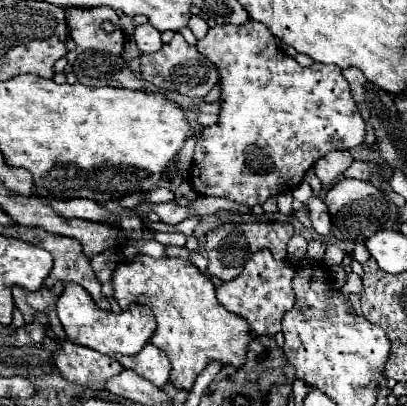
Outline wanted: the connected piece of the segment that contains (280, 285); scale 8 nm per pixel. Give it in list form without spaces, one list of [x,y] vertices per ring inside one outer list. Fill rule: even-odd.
[[[260,250],[246,262],[242,274],[230,282],[222,282],[216,288],[216,294],[226,310],[240,314],[250,324],[252,334],[276,336],[282,330],[284,314],[294,306],[294,292],[290,284],[292,276],[294,268],[288,262],[276,262],[270,250]]]

